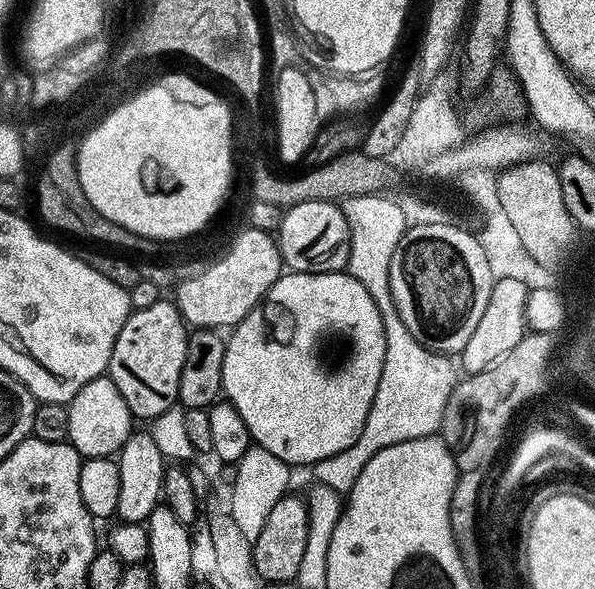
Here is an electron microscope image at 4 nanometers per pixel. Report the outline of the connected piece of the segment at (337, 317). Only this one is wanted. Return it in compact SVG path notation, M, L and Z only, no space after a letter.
M347 271L342 272L293 272L281 275L279 280L270 286L270 290L264 295L262 303L246 318L242 318L239 324L231 329L224 345L224 361L222 362L222 392L226 400L237 408L243 422L249 428L251 439L257 445L264 447L271 454L277 455L289 466L305 464L311 466L322 458L330 458L346 446L354 446L362 426L366 422L366 414L370 414L370 406L374 402L374 394L378 390L378 382L382 378L382 362L386 358L386 338L382 318L378 314L378 306L374 306L374 298Z

